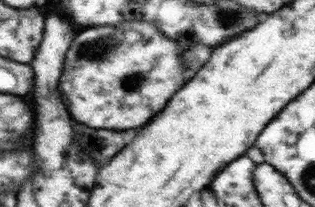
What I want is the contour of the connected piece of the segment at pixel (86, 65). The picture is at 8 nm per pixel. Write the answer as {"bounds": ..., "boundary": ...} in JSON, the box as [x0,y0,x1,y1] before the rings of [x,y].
{"bounds":[61,19,187,130],"boundary":[[[131,19],[119,26],[93,26],[75,36],[69,44],[69,52],[65,58],[65,70],[61,76],[61,92],[67,102],[71,116],[87,124],[91,128],[107,128],[107,130],[129,130],[141,124],[147,124],[155,112],[159,114],[169,98],[183,86],[187,63],[183,58],[183,50],[179,41],[165,36],[152,22]]]}

